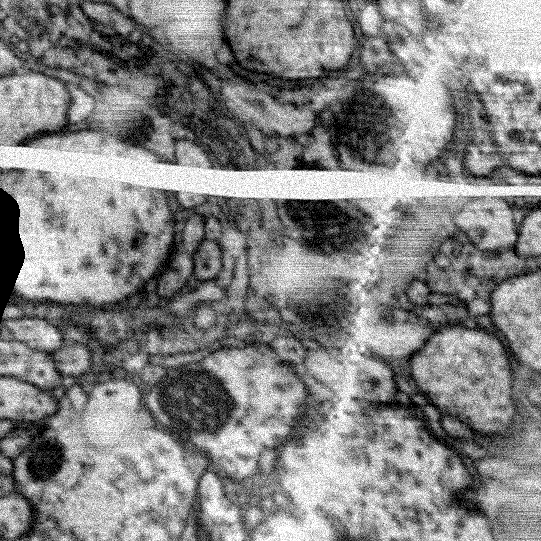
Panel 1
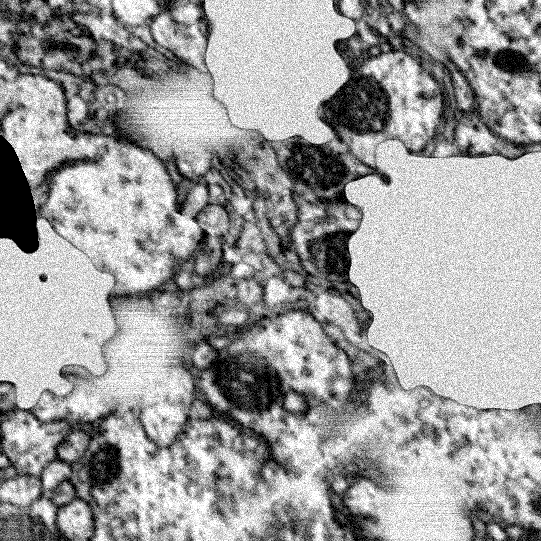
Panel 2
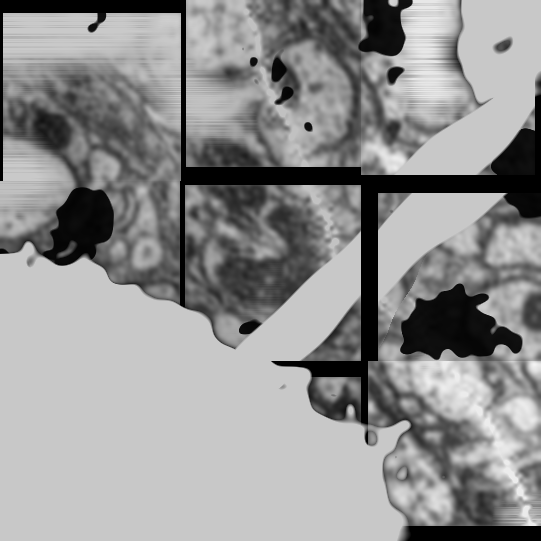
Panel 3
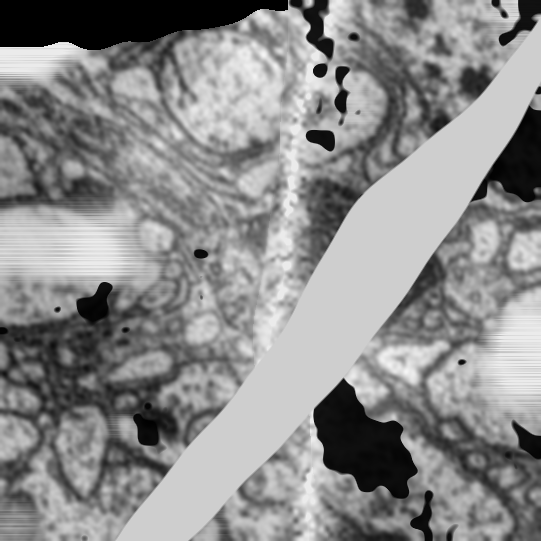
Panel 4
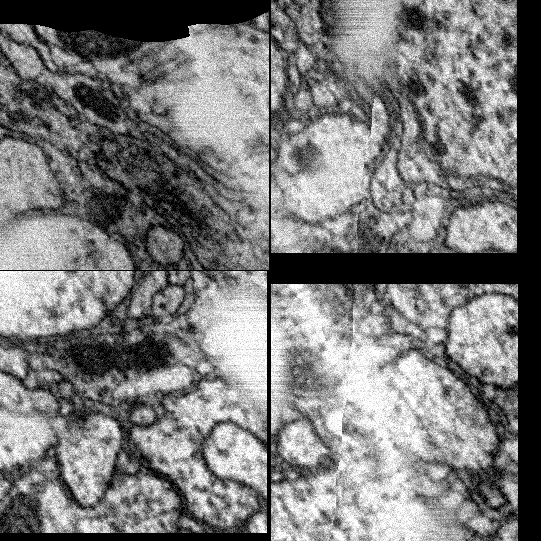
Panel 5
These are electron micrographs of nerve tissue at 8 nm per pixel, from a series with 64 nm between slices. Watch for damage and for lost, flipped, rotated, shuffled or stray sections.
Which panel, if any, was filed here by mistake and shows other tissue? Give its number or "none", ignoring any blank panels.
none

